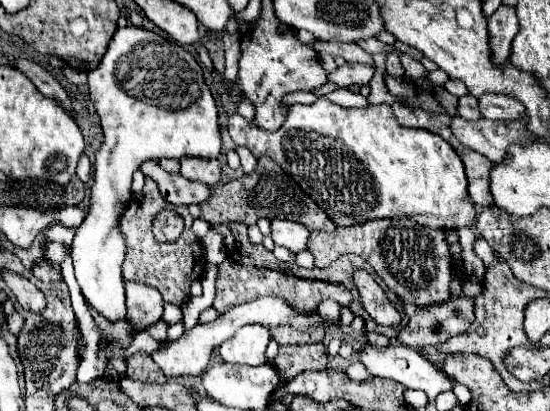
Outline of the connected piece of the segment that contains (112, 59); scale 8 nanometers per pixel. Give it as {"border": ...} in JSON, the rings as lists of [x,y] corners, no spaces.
{"border":[[[126,26],[118,28],[116,36],[110,40],[104,58],[96,70],[88,72],[90,100],[96,106],[100,124],[104,130],[104,144],[96,152],[94,162],[94,180],[90,188],[90,206],[86,220],[80,224],[74,242],[72,242],[72,260],[76,270],[76,280],[82,288],[84,298],[108,320],[124,320],[124,280],[122,280],[122,262],[126,256],[126,238],[118,228],[118,218],[126,210],[133,198],[130,184],[134,170],[146,160],[160,158],[218,158],[222,150],[222,136],[218,126],[218,108],[204,82],[202,68],[190,52],[186,52],[178,42],[164,40],[164,36]]]}

